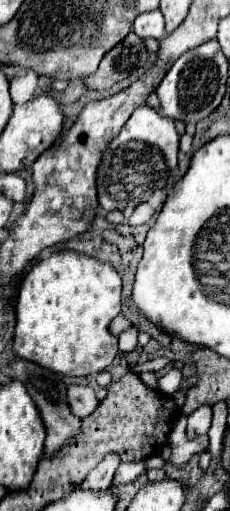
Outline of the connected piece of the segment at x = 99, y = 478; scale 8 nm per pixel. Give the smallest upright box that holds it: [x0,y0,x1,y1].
[81,455,119,491]

